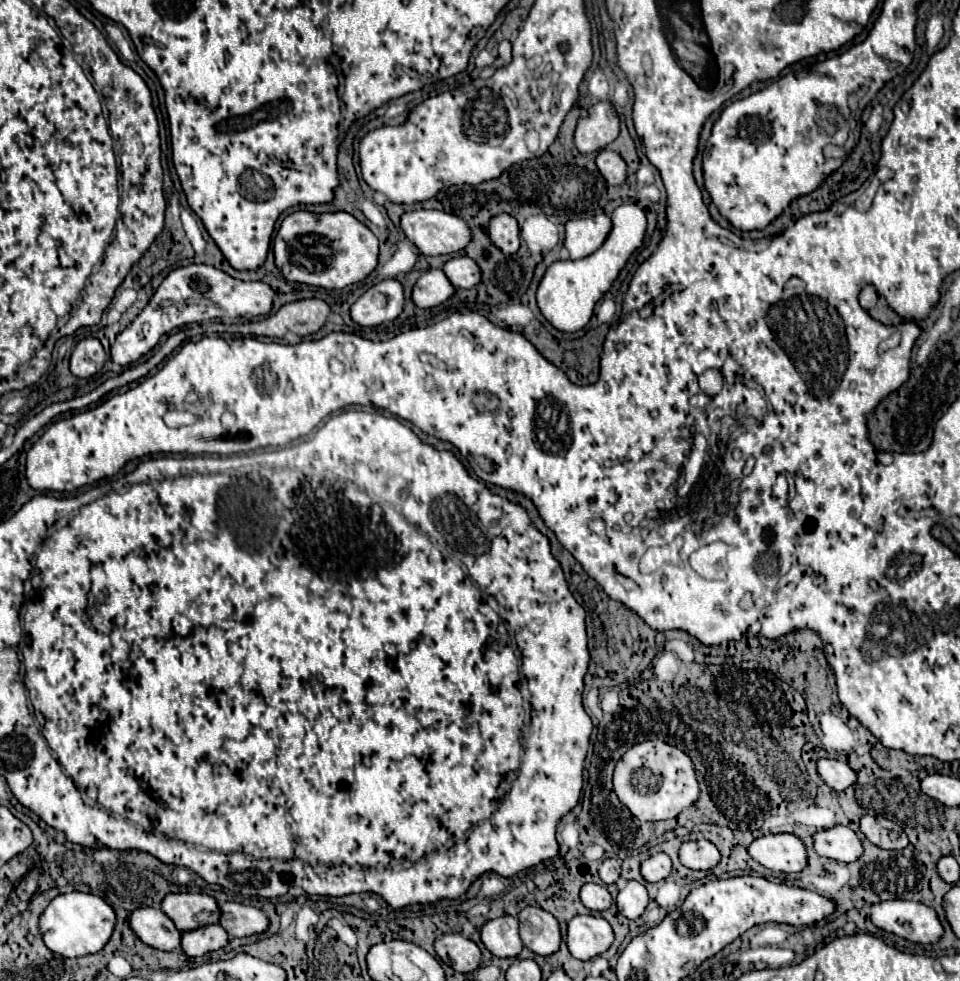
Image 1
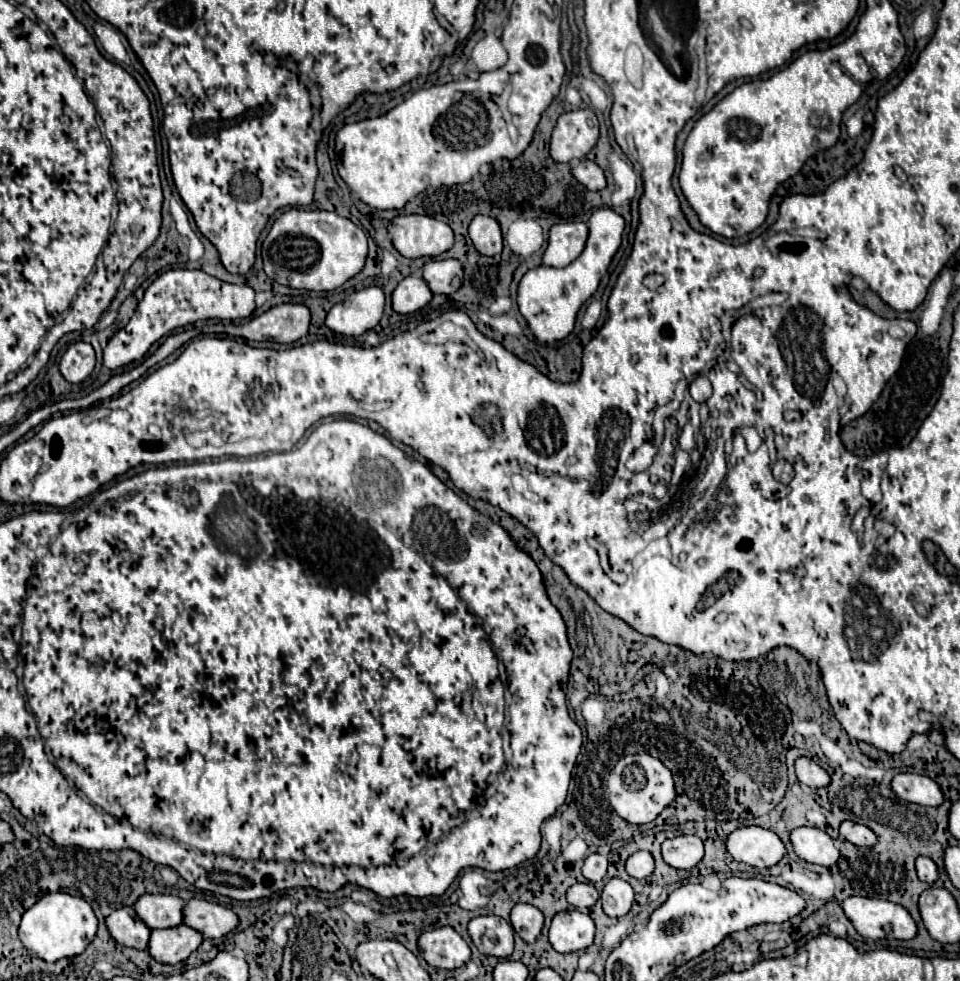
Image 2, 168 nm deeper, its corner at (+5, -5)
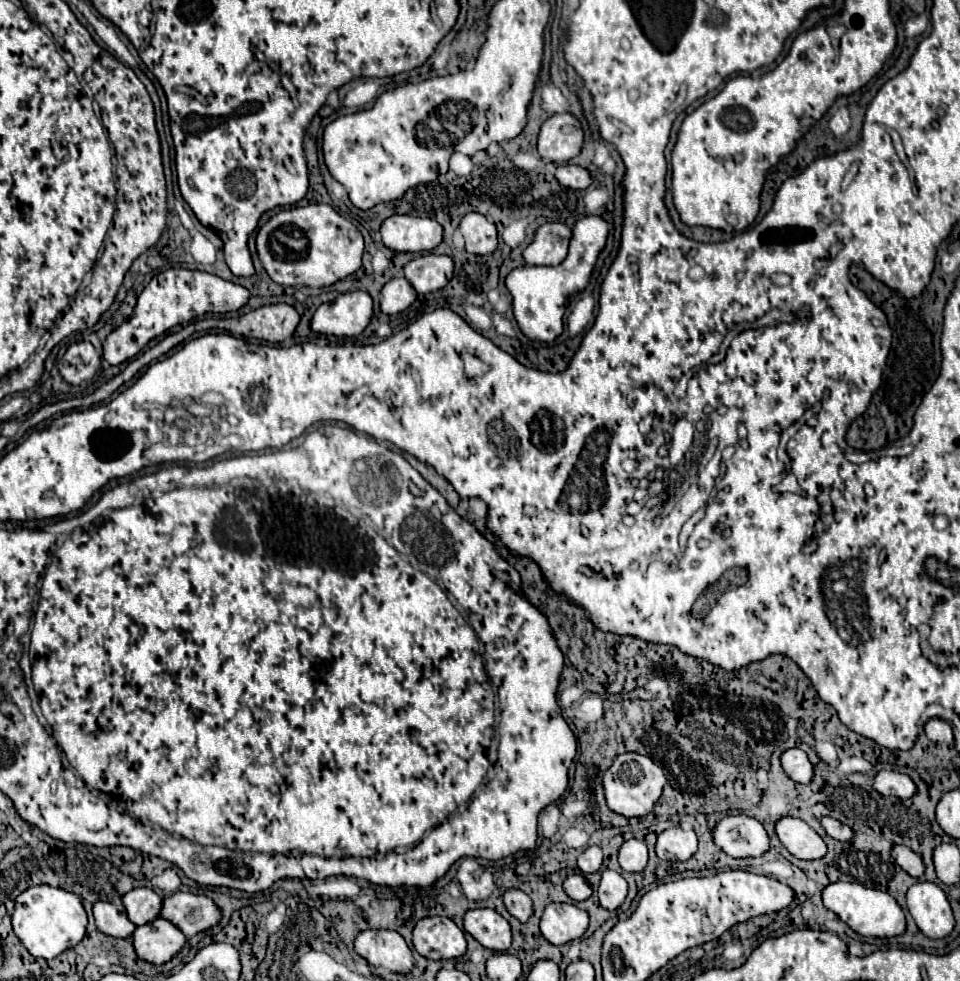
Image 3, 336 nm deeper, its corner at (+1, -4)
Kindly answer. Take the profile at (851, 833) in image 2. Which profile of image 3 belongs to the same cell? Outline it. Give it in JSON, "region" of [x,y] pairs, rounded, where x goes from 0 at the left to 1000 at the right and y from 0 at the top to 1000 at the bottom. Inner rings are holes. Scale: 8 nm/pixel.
{"region":[[[857,832],[857,834],[855,834],[855,842],[857,842],[857,846],[859,846],[868,856],[880,858],[880,854],[886,854],[886,844],[880,842],[880,840],[876,840],[876,838],[870,836],[870,834]]]}

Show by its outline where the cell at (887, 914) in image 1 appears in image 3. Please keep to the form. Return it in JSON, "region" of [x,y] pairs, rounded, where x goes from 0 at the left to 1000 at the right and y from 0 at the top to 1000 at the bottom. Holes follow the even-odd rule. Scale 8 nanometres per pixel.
{"region":[[[866,899],[855,909],[857,924],[870,930],[886,948],[895,950],[897,954],[911,954],[911,956],[926,956],[936,954],[943,950],[943,932],[939,924],[928,915],[924,909],[903,905],[891,899]]]}

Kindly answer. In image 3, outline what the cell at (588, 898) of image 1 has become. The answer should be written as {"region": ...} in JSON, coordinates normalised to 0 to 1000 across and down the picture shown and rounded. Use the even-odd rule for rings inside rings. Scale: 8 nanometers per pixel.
{"region":[[[607,891],[591,893],[589,899],[586,899],[586,907],[589,907],[589,911],[591,911],[593,915],[597,915],[597,917],[611,917],[611,915],[616,913],[616,909],[618,909]]]}

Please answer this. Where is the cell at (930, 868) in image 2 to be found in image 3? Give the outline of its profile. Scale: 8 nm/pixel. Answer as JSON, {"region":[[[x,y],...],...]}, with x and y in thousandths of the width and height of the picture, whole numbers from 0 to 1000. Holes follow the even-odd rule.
{"region":[[[930,862],[928,864],[928,871],[932,875],[932,879],[947,891],[947,893],[961,893],[961,879],[959,879],[959,873],[953,871],[951,866],[947,866],[945,862]]]}

